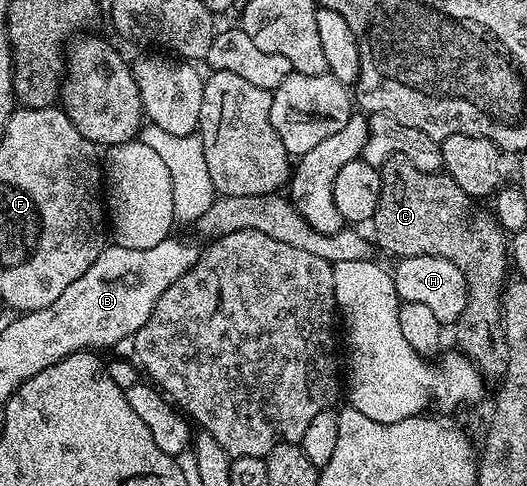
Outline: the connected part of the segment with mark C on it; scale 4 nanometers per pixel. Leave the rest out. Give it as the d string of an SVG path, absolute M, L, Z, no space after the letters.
M392 155L379 170L379 205L371 220L371 228L377 234L376 246L392 257L447 257L447 261L459 265L467 281L469 300L455 324L461 346L458 348L481 368L486 380L504 379L507 341L501 320L501 290L511 271L506 232L488 210L473 211L474 200L446 173L415 169L402 155Z

